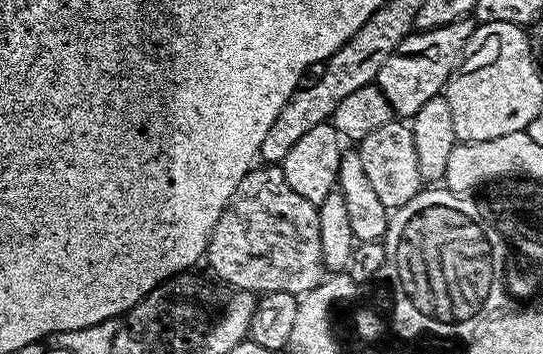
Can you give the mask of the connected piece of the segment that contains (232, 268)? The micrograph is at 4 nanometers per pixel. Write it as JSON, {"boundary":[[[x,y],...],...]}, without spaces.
{"boundary":[[[266,163],[261,167],[255,167],[244,175],[244,179],[240,179],[240,183],[236,187],[236,191],[232,191],[232,199],[228,199],[228,203],[224,207],[224,211],[220,215],[220,219],[216,223],[216,227],[210,236],[210,242],[206,248],[204,258],[205,264],[210,264],[210,269],[223,281],[229,288],[234,291],[243,293],[253,293],[261,295],[263,293],[275,293],[276,291],[284,291],[285,293],[293,293],[295,295],[303,295],[312,292],[316,286],[321,284],[327,276],[326,259],[322,256],[322,248],[320,247],[320,219],[318,218],[318,206],[313,205],[308,199],[296,195],[296,191],[292,191],[292,187],[288,187],[288,179],[284,179],[284,171],[281,164]]]}

